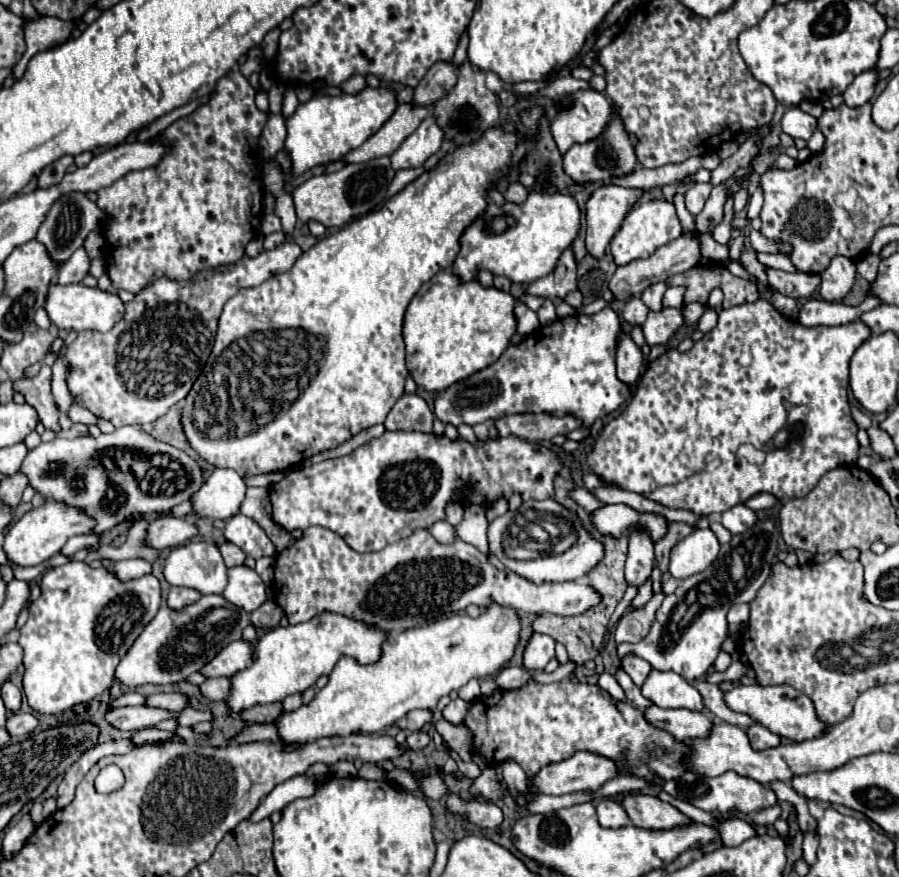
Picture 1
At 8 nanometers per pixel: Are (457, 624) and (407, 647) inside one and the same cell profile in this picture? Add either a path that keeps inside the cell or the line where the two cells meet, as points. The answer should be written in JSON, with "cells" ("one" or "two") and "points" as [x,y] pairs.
{"cells":"one","points":[[430,635]]}

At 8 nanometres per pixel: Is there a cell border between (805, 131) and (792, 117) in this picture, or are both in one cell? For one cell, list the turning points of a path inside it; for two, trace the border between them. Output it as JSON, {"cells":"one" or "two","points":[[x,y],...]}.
{"cells":"one","points":[[802,130]]}

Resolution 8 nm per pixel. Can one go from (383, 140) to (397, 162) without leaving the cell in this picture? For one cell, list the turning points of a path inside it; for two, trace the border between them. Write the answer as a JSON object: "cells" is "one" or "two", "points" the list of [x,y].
{"cells":"two","points":[[390,156],[418,129],[420,123],[431,112]]}

